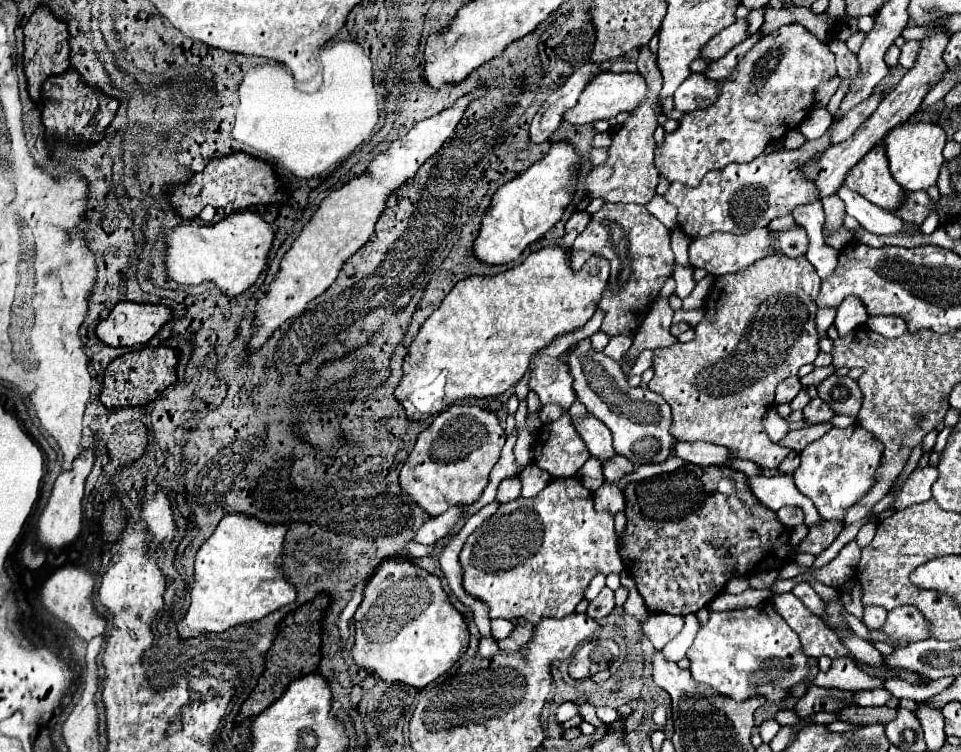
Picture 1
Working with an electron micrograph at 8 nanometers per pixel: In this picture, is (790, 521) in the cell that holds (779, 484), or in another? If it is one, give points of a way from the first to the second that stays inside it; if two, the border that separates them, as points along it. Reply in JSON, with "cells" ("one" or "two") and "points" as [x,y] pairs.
{"cells":"two","points":[[776,512],[778,512],[778,509],[781,509],[782,507],[801,507],[804,510],[806,516],[806,523]]}

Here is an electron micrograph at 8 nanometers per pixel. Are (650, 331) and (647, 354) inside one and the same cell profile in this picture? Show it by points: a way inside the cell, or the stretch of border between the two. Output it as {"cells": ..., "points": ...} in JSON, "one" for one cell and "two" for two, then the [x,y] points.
{"cells":"two","points":[[629,376],[630,369],[632,369],[632,366],[634,365],[639,354],[645,349],[654,350]]}

